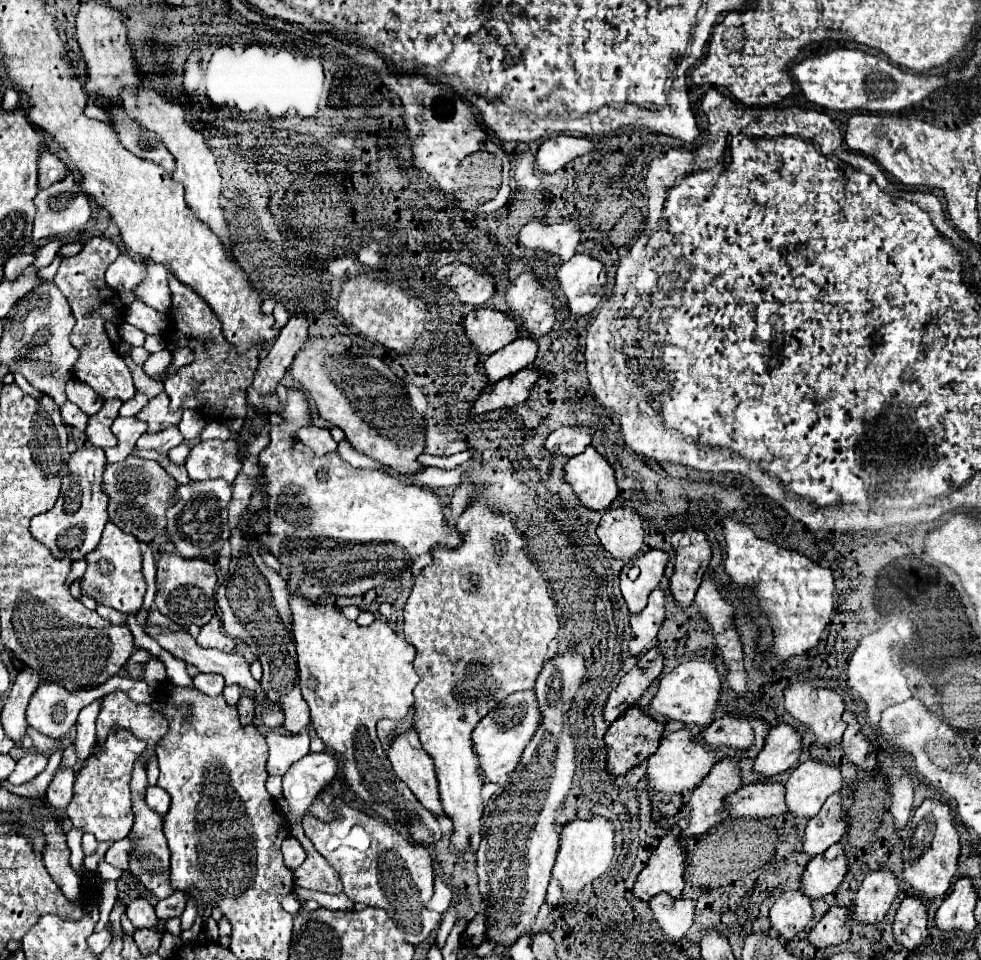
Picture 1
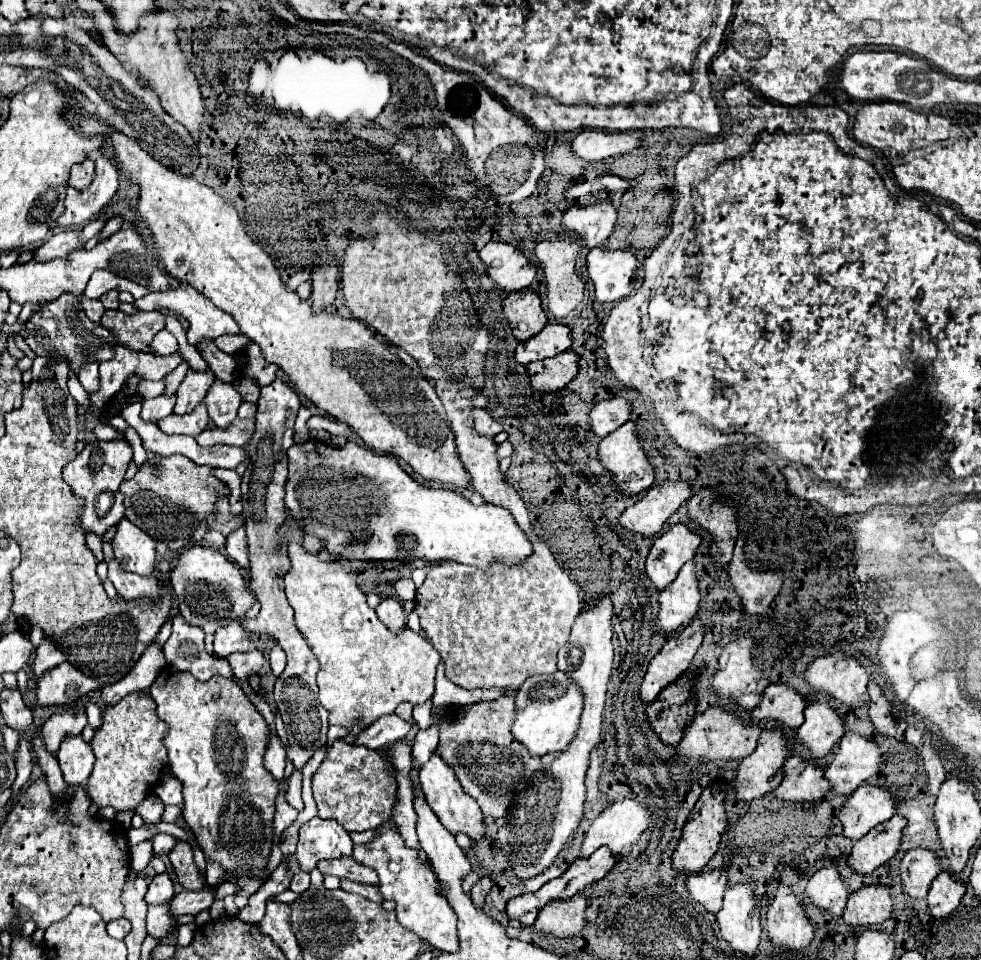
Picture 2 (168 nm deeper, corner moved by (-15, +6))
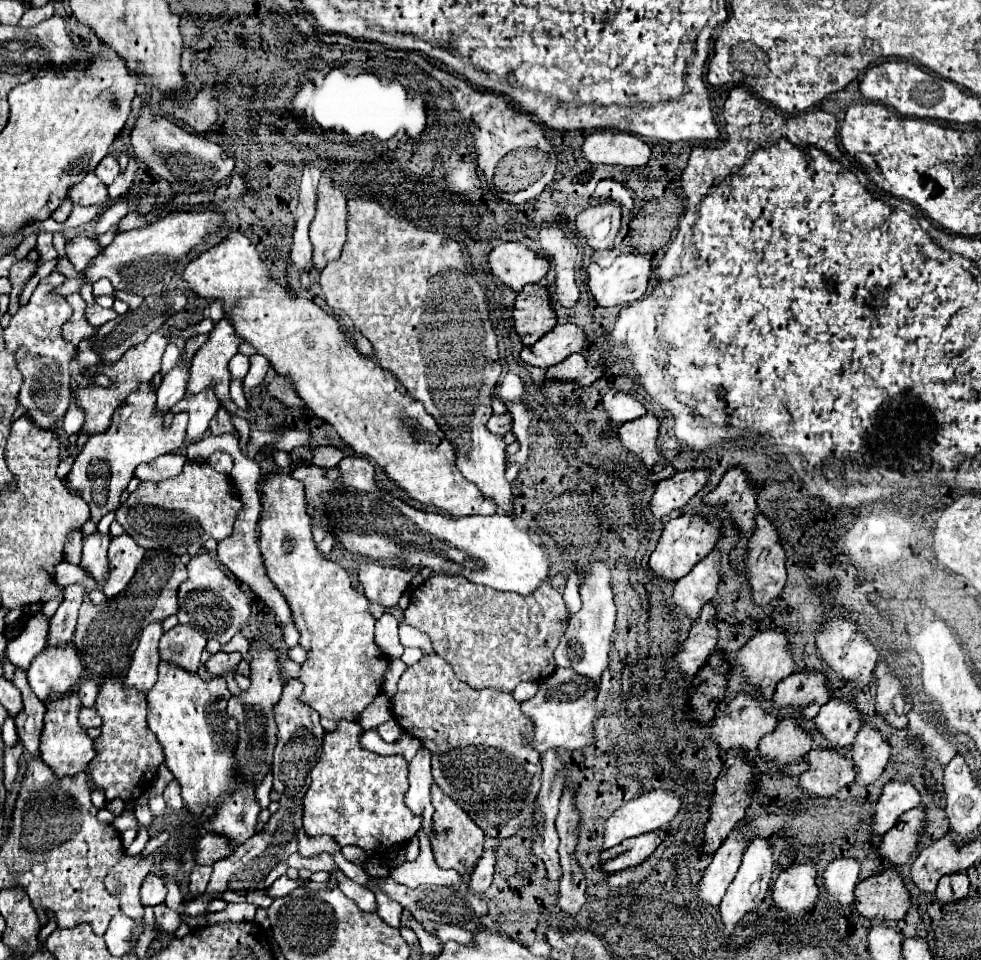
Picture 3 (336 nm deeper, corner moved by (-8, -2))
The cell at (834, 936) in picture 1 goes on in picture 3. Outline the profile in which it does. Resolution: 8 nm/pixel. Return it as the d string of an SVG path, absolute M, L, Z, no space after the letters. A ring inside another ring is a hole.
M896 868L872 874L856 888L856 908L866 918L900 920L912 904L910 892Z

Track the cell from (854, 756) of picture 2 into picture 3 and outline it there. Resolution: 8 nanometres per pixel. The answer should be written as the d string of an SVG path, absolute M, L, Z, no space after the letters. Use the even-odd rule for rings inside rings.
M868 722L858 732L854 748L850 752L846 752L846 756L852 758L860 768L856 784L868 786L868 784L876 782L878 776L884 772L886 764L890 762L890 750L892 750L892 746L888 742L888 736L878 732L876 726L872 722Z

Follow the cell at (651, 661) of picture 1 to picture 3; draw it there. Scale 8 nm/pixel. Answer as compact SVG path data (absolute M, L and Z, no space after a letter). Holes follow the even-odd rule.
M708 602L702 608L702 616L690 630L688 640L682 644L676 654L676 662L682 668L684 676L694 676L700 668L706 666L712 650L718 642L718 626L716 626L716 608Z

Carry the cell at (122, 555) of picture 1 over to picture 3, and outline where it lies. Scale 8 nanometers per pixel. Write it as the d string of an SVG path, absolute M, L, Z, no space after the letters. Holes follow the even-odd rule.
M114 536L108 548L108 578L100 588L106 598L114 598L132 580L146 550L140 548L132 536Z

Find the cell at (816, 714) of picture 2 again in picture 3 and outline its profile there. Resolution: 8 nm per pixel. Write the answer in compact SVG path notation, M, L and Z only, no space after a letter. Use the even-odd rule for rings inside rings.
M832 698L820 708L816 726L824 734L824 738L832 742L832 746L844 748L854 742L858 730L864 726L864 720L862 712L850 700Z

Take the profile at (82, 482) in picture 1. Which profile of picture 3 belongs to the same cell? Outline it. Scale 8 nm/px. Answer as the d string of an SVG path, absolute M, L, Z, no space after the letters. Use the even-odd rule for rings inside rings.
M142 382L118 408L112 418L110 428L104 434L90 436L78 454L66 482L80 492L84 502L90 506L90 518L100 522L104 514L112 512L120 504L120 494L126 490L134 476L134 468L142 462L152 462L154 458L170 452L178 452L186 446L186 424L188 412L178 412L172 416L170 428L164 428L164 416L168 412L156 410L156 388L150 382Z

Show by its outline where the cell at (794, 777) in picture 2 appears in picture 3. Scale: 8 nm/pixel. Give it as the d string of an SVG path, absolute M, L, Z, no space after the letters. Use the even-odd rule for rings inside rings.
M834 748L810 750L806 760L810 768L800 776L800 788L812 796L834 796L858 776L854 762Z

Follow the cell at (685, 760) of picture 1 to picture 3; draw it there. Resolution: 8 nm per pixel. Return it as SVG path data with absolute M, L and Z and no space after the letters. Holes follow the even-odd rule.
M740 692L724 710L716 712L714 726L718 726L718 740L724 750L756 750L762 736L770 734L778 724L774 714L760 708L758 696Z

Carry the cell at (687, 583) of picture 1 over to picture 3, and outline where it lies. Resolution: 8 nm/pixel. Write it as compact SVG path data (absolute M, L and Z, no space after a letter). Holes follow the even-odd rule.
M742 466L730 468L718 488L712 490L704 500L709 507L728 508L731 518L740 526L742 536L752 536L756 530L754 518L758 508L758 490Z

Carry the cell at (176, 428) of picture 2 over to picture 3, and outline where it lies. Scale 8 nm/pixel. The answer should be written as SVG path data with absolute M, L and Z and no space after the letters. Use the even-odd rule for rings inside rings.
M206 388L206 390L198 392L198 394L186 394L176 406L170 408L170 414L166 416L164 426L168 428L168 424L172 422L172 414L186 410L190 414L186 438L188 440L196 440L196 438L202 438L204 436L204 432L208 430L210 420L216 416L218 408L220 408L220 402L214 396L214 390L212 388Z

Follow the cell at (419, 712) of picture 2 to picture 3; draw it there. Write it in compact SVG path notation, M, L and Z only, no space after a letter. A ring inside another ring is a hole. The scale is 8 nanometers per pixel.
M432 654L404 670L390 704L392 714L404 732L418 738L422 746L432 752L432 776L440 790L448 794L486 832L486 836L510 838L532 820L542 772L540 754L524 744L526 738L534 734L534 724L522 714L520 702L516 702L510 692L492 688L474 690L454 676L452 666L444 658Z

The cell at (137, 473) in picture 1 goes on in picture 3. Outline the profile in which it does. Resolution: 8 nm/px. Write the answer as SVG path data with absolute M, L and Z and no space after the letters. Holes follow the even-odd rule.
M188 460L182 474L172 480L142 482L138 490L130 494L128 502L120 506L120 510L116 512L116 520L124 526L126 534L130 534L136 540L136 544L146 550L168 550L172 554L196 556L206 540L214 538L216 542L220 542L232 534L234 520L242 508L244 504L240 502L232 486L232 478L228 474L212 470L206 460Z

